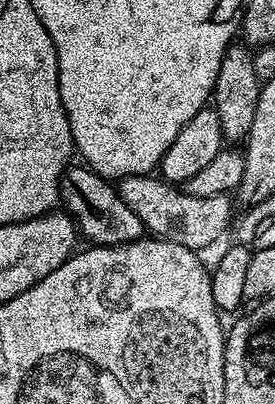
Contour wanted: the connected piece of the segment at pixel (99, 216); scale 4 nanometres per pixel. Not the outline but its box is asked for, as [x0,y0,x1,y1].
[58,164,144,246]

